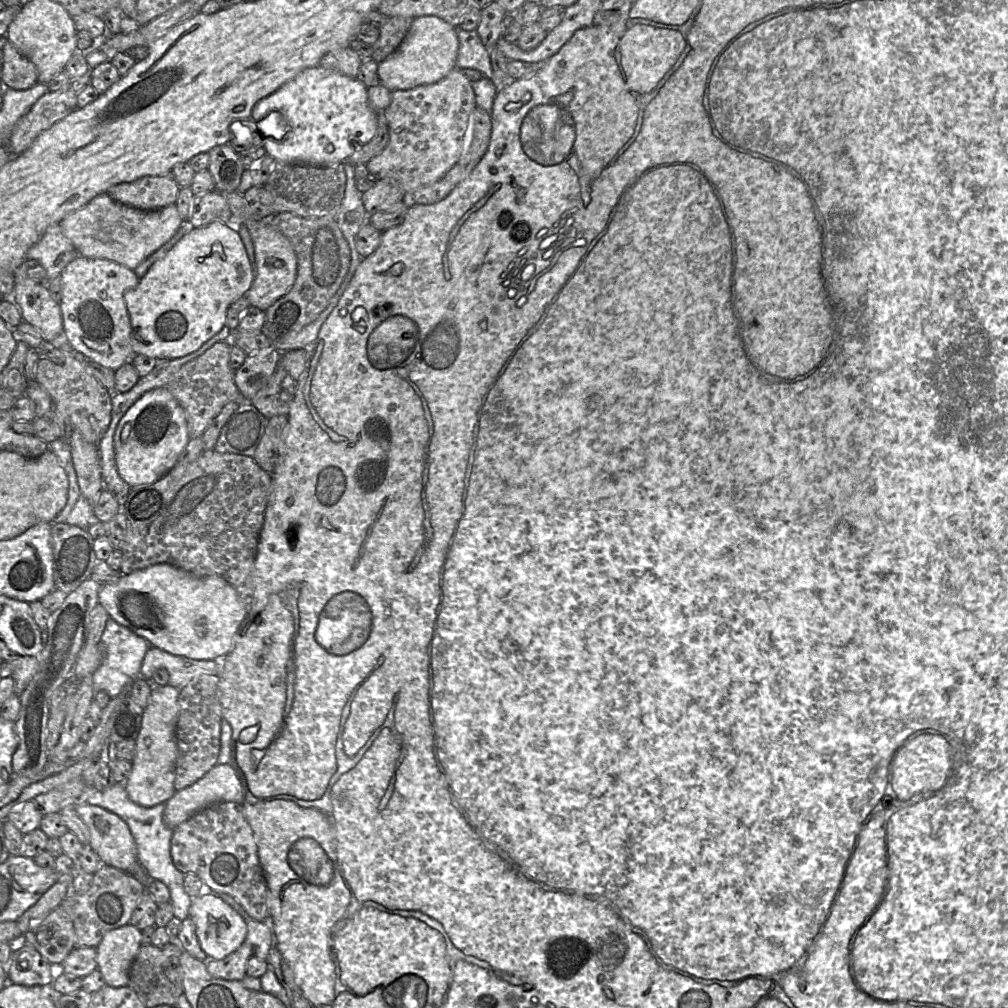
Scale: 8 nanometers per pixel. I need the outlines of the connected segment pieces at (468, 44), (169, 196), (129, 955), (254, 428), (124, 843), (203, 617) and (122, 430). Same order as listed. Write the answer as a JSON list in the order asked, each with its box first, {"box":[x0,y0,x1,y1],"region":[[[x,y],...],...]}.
[{"box":[456,27,493,79],"region":[[[457,27],[459,50],[456,67],[459,69],[473,68],[492,79],[493,70],[490,51],[481,41],[477,30],[466,31]]]},{"box":[107,172,180,210],"region":[[[170,172],[116,184],[107,193],[124,205],[141,210],[156,210],[176,204],[180,188],[174,175]]]},{"box":[96,923,141,985],"region":[[[130,923],[105,933],[96,947],[96,957],[106,985],[127,985],[129,969],[141,945],[141,930]]]},{"box":[214,402,268,458],"region":[[[242,402],[223,426],[214,450],[253,458],[268,421],[250,402]]]},{"box":[76,804,139,873],"region":[[[77,804],[76,811],[89,829],[89,845],[102,864],[132,873],[139,861],[136,843],[127,823],[96,805]]]},{"box":[98,563,247,660],"region":[[[167,563],[154,564],[123,575],[118,581],[101,584],[98,603],[112,619],[145,638],[153,647],[196,660],[214,660],[227,655],[232,649],[233,636],[247,613],[235,588],[222,577],[195,576]]]},{"box":[114,387,188,487],"region":[[[167,387],[151,390],[130,407],[116,428],[114,448],[118,473],[130,487],[153,484],[178,463],[188,442],[183,408]]]}]

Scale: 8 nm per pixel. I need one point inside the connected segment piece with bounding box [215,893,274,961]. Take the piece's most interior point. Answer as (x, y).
(259, 935)

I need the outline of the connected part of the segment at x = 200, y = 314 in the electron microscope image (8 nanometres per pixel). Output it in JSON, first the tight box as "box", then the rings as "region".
{"box":[124,222,254,360],"region":[[[212,222],[203,227],[191,228],[162,258],[158,259],[139,280],[137,286],[124,293],[124,301],[131,321],[131,347],[135,355],[145,355],[158,360],[176,359],[197,351],[206,341],[216,335],[225,325],[229,306],[246,295],[254,280],[254,270],[234,224]]]}

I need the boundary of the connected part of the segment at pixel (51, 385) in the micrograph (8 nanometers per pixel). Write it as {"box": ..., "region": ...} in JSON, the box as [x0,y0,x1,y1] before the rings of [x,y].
{"box":[35,342,113,447],"region":[[[67,342],[62,345],[61,351],[65,357],[62,365],[48,359],[38,360],[35,380],[48,392],[54,406],[69,416],[73,430],[98,447],[111,422],[113,390],[106,389],[86,371],[86,358]]]}

